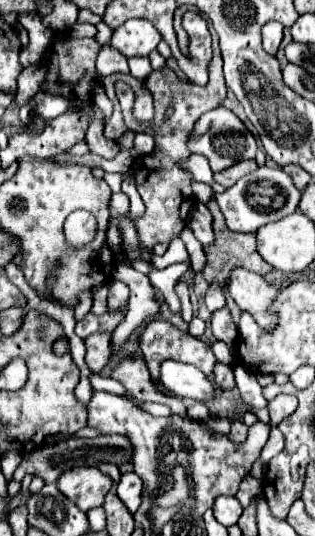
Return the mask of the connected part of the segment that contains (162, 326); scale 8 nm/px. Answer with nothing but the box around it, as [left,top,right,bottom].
[138,320,216,378]

